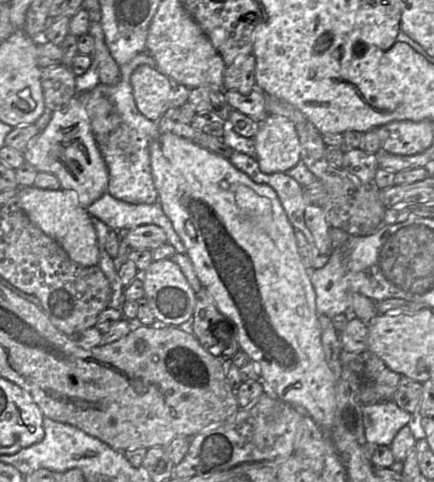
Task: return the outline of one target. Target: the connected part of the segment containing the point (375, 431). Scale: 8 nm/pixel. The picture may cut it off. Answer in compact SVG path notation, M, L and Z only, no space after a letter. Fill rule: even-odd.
M393 400L362 405L365 440L367 443L390 446L401 428L413 420L413 415L401 409Z

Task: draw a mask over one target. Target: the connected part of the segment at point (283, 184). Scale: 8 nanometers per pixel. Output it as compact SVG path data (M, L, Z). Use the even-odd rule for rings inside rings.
M233 151L229 161L238 170L247 174L255 183L267 184L275 190L290 223L295 230L301 231L307 239L310 246L311 267L313 269L322 268L333 252L333 244L330 237L331 226L327 221L323 208L311 204L303 195L302 186L285 172L263 173L255 158L238 151Z

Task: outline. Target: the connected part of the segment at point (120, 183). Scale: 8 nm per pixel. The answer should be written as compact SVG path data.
M142 52L120 66L121 78L116 85L108 86L99 83L94 88L113 104L120 115L119 126L107 136L105 141L98 144L109 172L107 192L115 199L131 204L153 204L158 201L158 193L152 177L149 146L161 131L157 122L148 119L138 110L130 82L132 72L142 64L156 68L154 58L149 53Z

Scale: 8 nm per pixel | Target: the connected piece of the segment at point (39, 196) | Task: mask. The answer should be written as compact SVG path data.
M35 186L18 189L18 205L33 224L57 241L72 261L84 267L98 265L99 248L92 216L80 205L74 191L45 190Z

